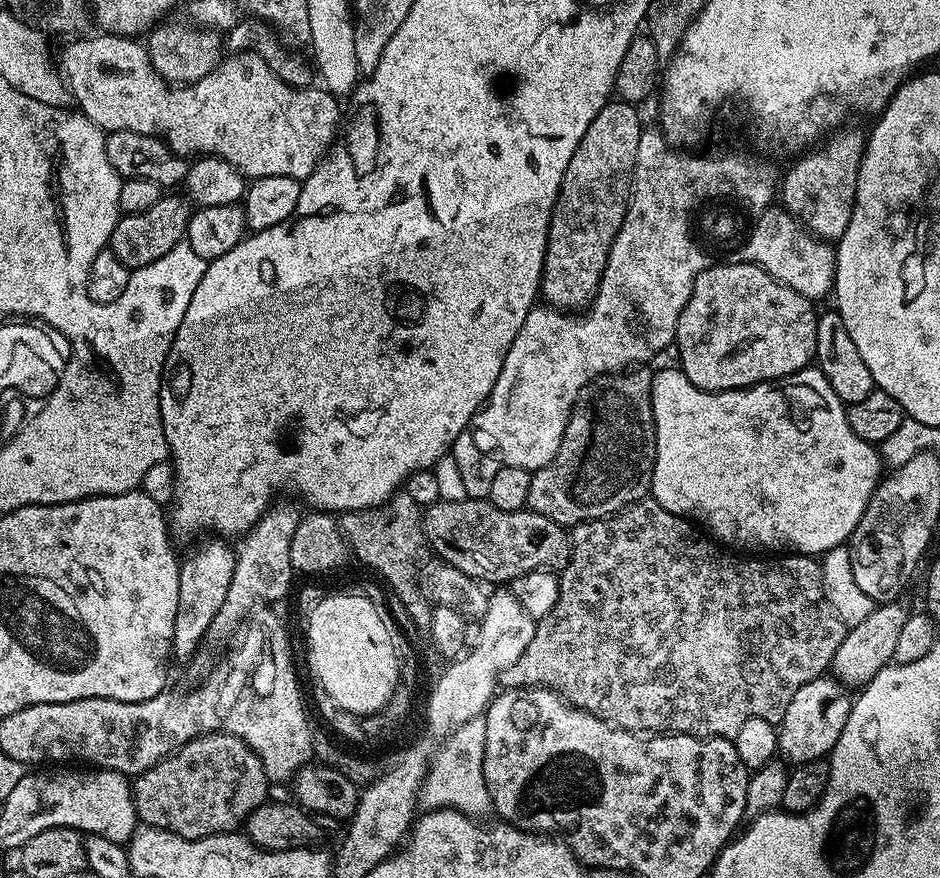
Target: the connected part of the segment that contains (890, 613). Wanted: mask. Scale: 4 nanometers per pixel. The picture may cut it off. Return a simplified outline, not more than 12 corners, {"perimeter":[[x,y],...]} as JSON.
{"perimeter":[[876,604],[845,631],[831,675],[852,690],[893,663],[910,613]]}

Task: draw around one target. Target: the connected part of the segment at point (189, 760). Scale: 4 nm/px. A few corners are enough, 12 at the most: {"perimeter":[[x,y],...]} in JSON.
{"perimeter":[[211,732],[131,781],[141,825],[191,840],[239,829],[270,781]]}

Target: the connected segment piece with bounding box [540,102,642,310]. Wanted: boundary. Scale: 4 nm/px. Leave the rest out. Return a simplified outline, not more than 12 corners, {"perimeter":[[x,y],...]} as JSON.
{"perimeter":[[609,102],[560,183],[540,296],[584,310],[626,218],[642,131]]}

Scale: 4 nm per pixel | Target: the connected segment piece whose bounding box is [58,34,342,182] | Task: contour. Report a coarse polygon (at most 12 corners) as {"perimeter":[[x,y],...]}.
{"perimeter":[[139,39],[68,42],[58,68],[105,133],[159,136],[245,178],[301,182],[337,97],[254,51],[173,86]]}

